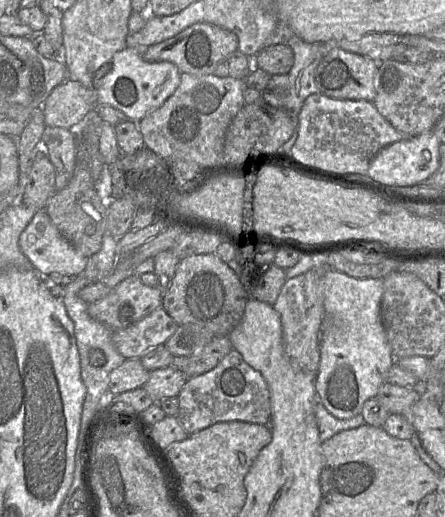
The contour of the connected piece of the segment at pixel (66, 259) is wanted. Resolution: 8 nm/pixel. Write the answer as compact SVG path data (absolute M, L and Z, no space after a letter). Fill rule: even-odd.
M45 209L37 210L25 227L19 237L19 247L35 270L44 278L53 272L73 276L81 275L88 259L59 232Z

